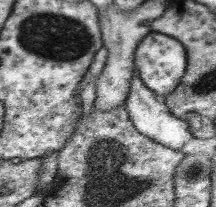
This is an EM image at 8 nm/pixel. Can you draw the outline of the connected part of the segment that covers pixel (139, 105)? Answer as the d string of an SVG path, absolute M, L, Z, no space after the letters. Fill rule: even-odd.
M135 67L124 106L136 131L153 142L180 151L192 138L187 124L175 118L161 98L142 84Z

